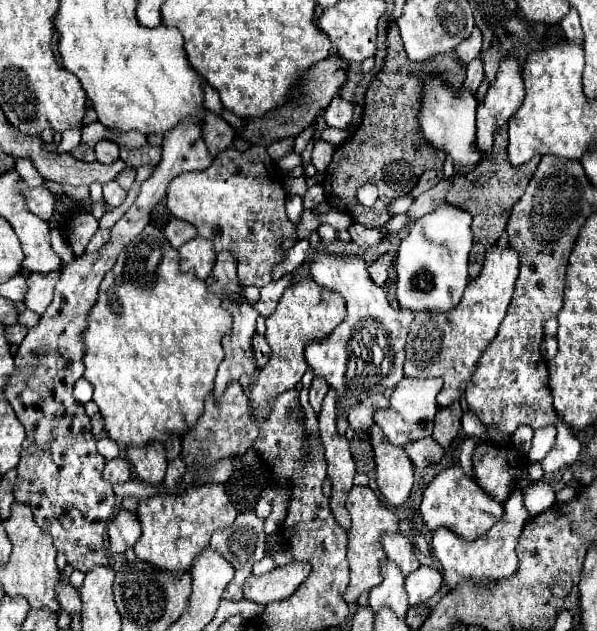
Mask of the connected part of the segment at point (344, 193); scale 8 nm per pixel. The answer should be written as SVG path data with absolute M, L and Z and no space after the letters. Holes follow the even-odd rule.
M391 22L387 32L387 58L381 72L377 72L371 86L367 88L361 128L353 134L353 138L349 138L335 150L323 178L327 204L335 210L351 214L353 222L361 226L385 230L387 222L391 220L387 208L389 202L409 194L425 170L443 168L445 152L429 146L419 130L419 110L423 94L421 80L431 74L447 80L453 90L457 90L465 80L465 68L457 62L455 52L445 52L425 62L411 62L403 50L397 24ZM367 182L375 184L379 190L379 200L371 208L361 206L357 200L357 190Z

